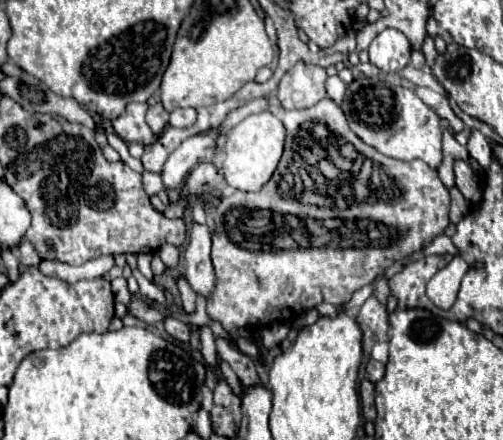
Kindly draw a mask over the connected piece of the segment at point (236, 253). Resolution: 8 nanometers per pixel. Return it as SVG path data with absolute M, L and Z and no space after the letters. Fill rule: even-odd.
M324 99L310 109L286 111L282 121L288 131L286 153L284 153L282 163L280 163L276 175L272 177L272 181L258 193L234 191L232 195L224 197L222 203L218 203L218 207L216 207L216 229L212 233L212 263L216 269L218 283L216 283L214 293L208 297L208 317L214 321L220 321L232 339L236 339L236 331L240 327L270 325L270 323L280 323L280 321L290 322L290 317L293 319L294 315L300 315L306 309L314 309L322 301L328 301L332 305L348 303L356 289L372 283L378 275L384 275L384 271L394 261L400 261L406 255L428 245L436 235L444 233L444 229L450 223L450 219L448 219L450 195L448 195L448 189L442 185L438 173L434 169L426 167L426 163L422 163L420 159L414 159L410 163L398 161L398 159L386 157L380 151L376 151L374 147L362 143L362 139L358 139L358 135L348 127L344 111L334 101ZM304 121L324 123L328 127L328 131L344 137L348 143L354 145L354 149L360 155L364 155L366 159L376 163L374 171L378 169L380 175L376 179L372 173L372 179L368 179L366 201L358 201L354 205L338 209L338 207L306 205L292 197L282 197L278 193L278 181L284 175L284 171L294 155L296 131Z

